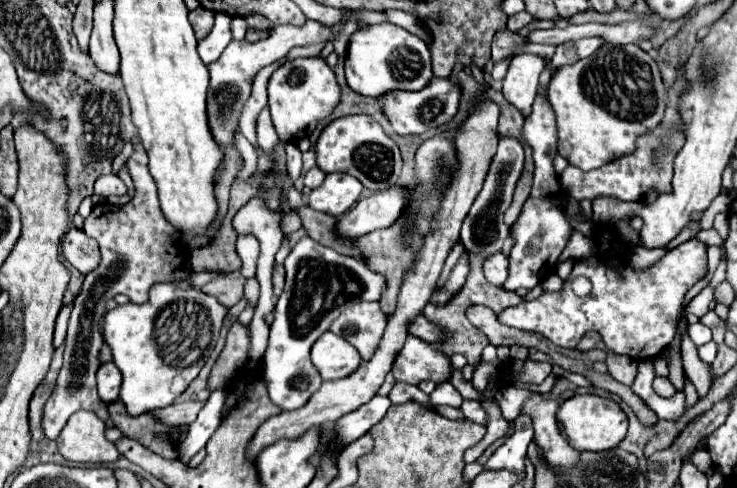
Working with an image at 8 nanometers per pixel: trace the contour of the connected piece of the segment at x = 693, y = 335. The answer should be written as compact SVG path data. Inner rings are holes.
M701 322L689 324L689 326L687 326L687 334L689 334L689 338L691 338L697 346L707 344L707 342L711 340L711 330L709 330L705 324L701 324Z

